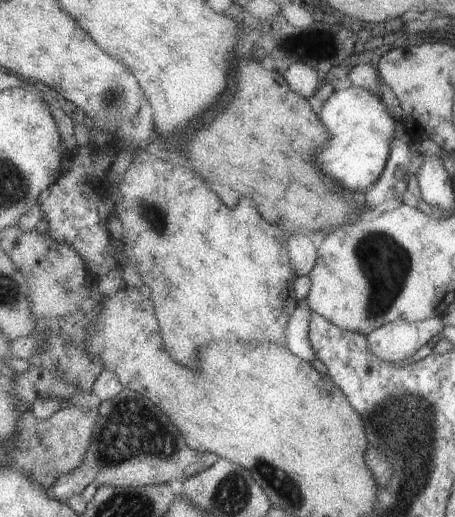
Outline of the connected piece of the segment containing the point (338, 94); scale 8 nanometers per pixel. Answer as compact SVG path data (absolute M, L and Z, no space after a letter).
M352 85L345 90L334 91L325 101L322 102L321 109L317 112L316 116L320 119L320 122L326 131L326 140L322 143L323 145L315 147L315 152L313 152L313 164L319 168L318 172L323 177L335 182L339 188L343 188L343 191L351 192L354 195L352 200L357 203L361 200L362 193L377 181L379 174L383 171L394 132L395 121L391 118L391 116L387 115L387 112L385 112L385 106L379 97L375 97L373 94L371 94L371 92L363 90L363 88L353 87Z

